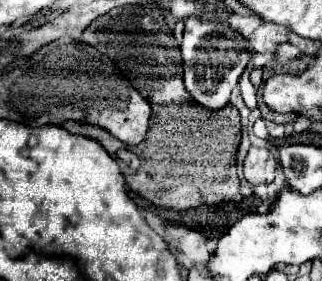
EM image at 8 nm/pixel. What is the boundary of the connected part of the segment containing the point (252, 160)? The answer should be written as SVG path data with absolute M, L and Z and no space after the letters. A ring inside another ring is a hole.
M251 146L245 158L245 178L251 184L269 184L273 182L277 168L277 160L269 148L257 148Z

